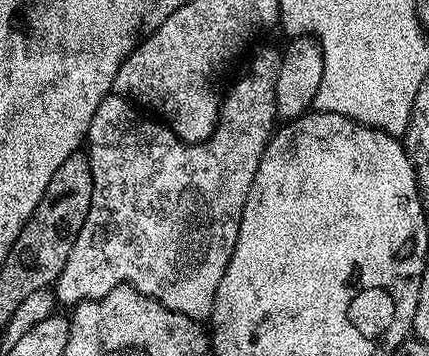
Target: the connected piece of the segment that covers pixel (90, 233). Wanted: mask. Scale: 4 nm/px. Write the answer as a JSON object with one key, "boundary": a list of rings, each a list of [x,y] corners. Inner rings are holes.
{"boundary":[[[265,47],[262,51],[254,53],[249,72],[230,91],[224,92],[221,101],[221,116],[217,119],[211,137],[207,137],[201,143],[184,143],[164,122],[153,117],[146,117],[134,104],[127,99],[122,99],[119,95],[111,93],[103,101],[99,101],[99,109],[95,109],[95,117],[91,117],[91,129],[87,136],[87,154],[93,182],[91,209],[87,213],[87,221],[83,221],[83,229],[79,229],[79,237],[75,237],[71,257],[67,257],[67,265],[63,265],[63,273],[55,284],[55,299],[60,306],[62,303],[66,309],[72,309],[78,303],[86,303],[89,299],[101,299],[107,293],[111,293],[111,289],[128,285],[134,287],[139,293],[159,301],[167,309],[175,313],[183,313],[183,317],[205,321],[212,316],[219,281],[223,281],[223,273],[227,273],[227,261],[231,261],[235,241],[239,237],[239,221],[243,217],[243,205],[247,205],[247,193],[251,193],[251,181],[255,181],[255,169],[259,169],[263,149],[269,144],[269,137],[273,134],[275,124],[278,122],[277,102],[272,89],[281,68],[281,57],[282,52],[278,48],[276,51],[273,47]]]}

